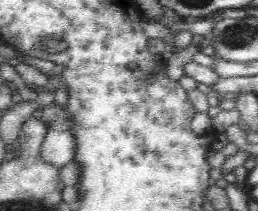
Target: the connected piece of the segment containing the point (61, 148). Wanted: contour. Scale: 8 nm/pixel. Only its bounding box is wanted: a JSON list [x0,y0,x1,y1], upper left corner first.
[39,127,75,167]

